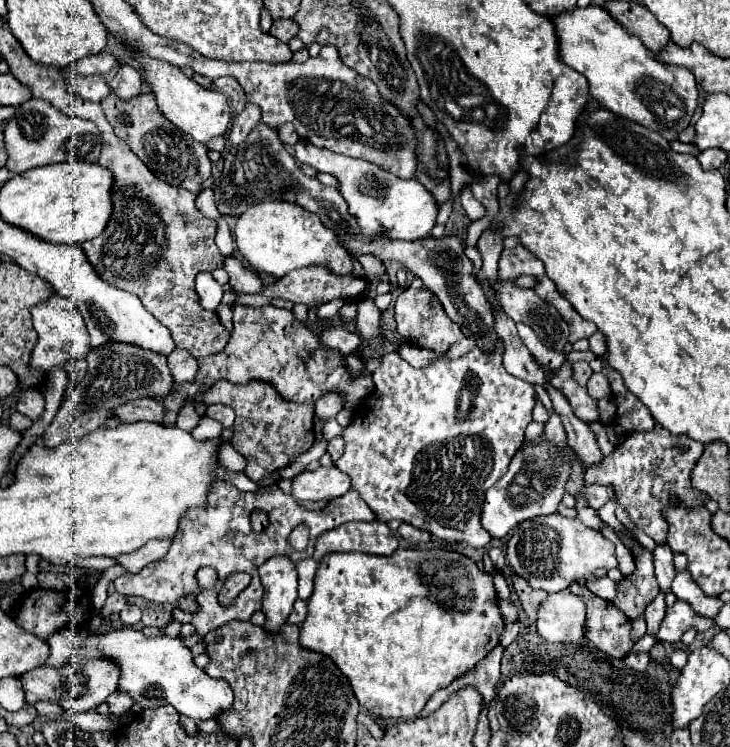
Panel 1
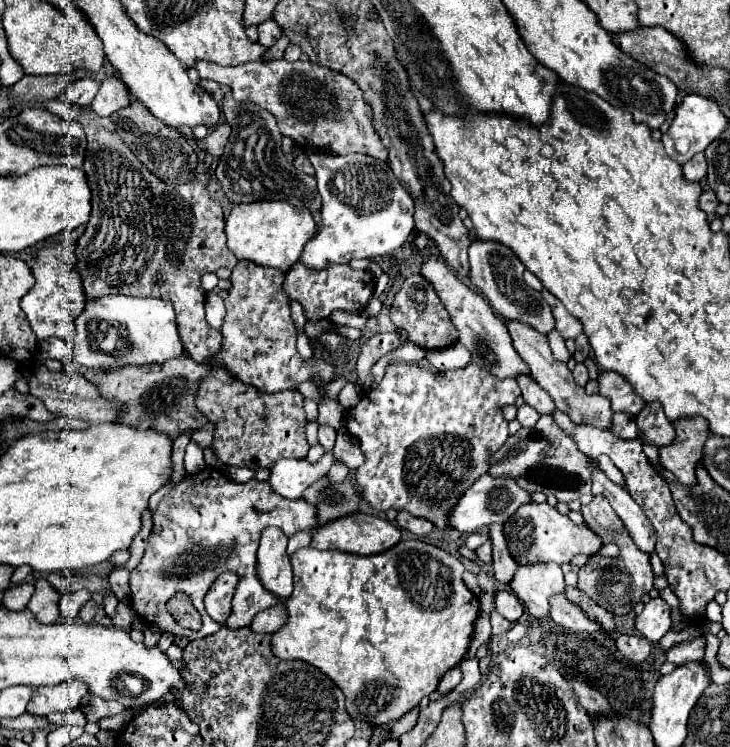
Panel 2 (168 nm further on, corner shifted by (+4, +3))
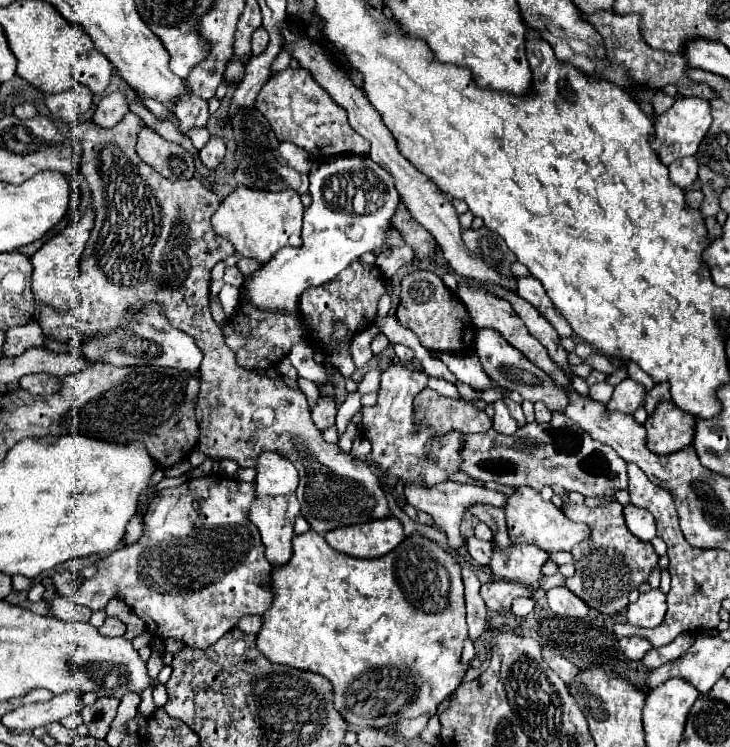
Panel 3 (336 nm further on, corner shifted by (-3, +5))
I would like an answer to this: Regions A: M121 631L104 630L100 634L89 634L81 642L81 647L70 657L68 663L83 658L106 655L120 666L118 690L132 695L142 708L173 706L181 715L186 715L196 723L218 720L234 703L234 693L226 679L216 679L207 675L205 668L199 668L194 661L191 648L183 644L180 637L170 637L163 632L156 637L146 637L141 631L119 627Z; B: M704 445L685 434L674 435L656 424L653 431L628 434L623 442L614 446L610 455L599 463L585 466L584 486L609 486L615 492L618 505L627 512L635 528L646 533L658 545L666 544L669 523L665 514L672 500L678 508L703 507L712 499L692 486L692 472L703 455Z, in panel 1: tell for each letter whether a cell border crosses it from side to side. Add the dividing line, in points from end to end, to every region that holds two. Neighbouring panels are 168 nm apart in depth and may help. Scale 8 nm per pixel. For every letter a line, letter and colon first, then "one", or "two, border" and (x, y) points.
A: one
B: one

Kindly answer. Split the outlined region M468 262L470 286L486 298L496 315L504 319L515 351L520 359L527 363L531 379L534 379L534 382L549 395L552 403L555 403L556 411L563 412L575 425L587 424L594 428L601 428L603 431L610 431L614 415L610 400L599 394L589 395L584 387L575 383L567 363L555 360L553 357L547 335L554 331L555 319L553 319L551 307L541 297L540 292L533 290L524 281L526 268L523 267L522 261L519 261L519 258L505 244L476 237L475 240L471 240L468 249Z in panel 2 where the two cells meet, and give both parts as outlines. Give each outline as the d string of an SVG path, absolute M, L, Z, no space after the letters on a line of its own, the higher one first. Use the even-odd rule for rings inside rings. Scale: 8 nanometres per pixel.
M476 237L475 240L471 240L468 249L468 262L470 264L470 286L486 298L496 315L500 315L502 319L518 320L524 324L530 324L537 332L545 335L554 331L555 319L553 319L551 307L541 297L540 292L533 290L524 281L526 268L508 246L497 241L482 240Z
M504 319L504 324L511 335L515 351L520 359L527 363L531 379L534 379L534 382L549 395L552 403L555 403L556 411L563 412L575 425L587 424L594 428L601 428L603 431L610 431L614 415L610 400L599 394L589 395L584 387L575 383L567 363L555 360L553 357L547 335L537 332L530 324L524 324L518 320Z

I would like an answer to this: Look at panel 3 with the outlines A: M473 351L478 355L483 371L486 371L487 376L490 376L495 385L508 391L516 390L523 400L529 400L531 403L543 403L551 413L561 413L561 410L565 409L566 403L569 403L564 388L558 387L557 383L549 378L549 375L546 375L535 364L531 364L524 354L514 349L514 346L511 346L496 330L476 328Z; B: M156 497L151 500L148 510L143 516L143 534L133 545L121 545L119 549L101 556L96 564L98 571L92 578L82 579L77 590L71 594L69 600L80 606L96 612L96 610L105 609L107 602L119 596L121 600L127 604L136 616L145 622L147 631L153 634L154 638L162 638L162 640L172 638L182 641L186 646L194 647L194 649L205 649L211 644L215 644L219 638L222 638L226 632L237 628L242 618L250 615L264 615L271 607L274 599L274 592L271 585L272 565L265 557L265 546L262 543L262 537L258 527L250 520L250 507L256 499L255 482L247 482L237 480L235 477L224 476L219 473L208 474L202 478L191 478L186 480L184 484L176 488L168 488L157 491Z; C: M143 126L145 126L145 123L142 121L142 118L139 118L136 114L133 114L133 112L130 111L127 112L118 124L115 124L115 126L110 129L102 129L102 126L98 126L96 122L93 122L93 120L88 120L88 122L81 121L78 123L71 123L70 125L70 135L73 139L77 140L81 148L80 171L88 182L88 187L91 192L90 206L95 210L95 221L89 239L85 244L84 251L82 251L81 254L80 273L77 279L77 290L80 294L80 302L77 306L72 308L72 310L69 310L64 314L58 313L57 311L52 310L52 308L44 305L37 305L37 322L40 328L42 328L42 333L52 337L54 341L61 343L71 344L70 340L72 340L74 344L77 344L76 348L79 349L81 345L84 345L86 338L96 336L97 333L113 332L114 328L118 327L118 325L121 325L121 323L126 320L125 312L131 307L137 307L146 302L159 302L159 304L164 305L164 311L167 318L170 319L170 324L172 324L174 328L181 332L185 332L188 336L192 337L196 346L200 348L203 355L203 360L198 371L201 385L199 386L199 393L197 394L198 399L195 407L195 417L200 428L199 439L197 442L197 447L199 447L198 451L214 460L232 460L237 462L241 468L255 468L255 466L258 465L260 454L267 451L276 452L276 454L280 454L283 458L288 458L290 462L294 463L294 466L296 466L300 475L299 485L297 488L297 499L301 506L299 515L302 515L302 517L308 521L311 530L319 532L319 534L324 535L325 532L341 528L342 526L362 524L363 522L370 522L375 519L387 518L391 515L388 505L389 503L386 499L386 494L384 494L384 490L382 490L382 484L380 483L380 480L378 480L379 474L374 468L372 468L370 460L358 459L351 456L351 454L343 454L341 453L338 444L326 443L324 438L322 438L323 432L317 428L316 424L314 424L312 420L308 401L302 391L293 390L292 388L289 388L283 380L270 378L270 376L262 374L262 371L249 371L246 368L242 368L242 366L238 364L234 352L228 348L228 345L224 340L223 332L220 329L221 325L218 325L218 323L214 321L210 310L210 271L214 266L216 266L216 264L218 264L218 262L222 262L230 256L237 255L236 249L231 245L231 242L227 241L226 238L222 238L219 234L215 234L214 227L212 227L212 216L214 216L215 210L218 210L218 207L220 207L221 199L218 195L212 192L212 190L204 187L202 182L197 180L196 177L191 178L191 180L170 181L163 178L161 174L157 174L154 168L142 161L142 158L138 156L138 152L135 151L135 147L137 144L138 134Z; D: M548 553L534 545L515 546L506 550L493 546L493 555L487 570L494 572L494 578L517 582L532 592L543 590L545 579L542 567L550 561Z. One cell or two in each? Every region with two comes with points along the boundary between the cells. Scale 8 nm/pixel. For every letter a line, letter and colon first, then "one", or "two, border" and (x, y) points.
A: one
B: one
C: one
D: one

